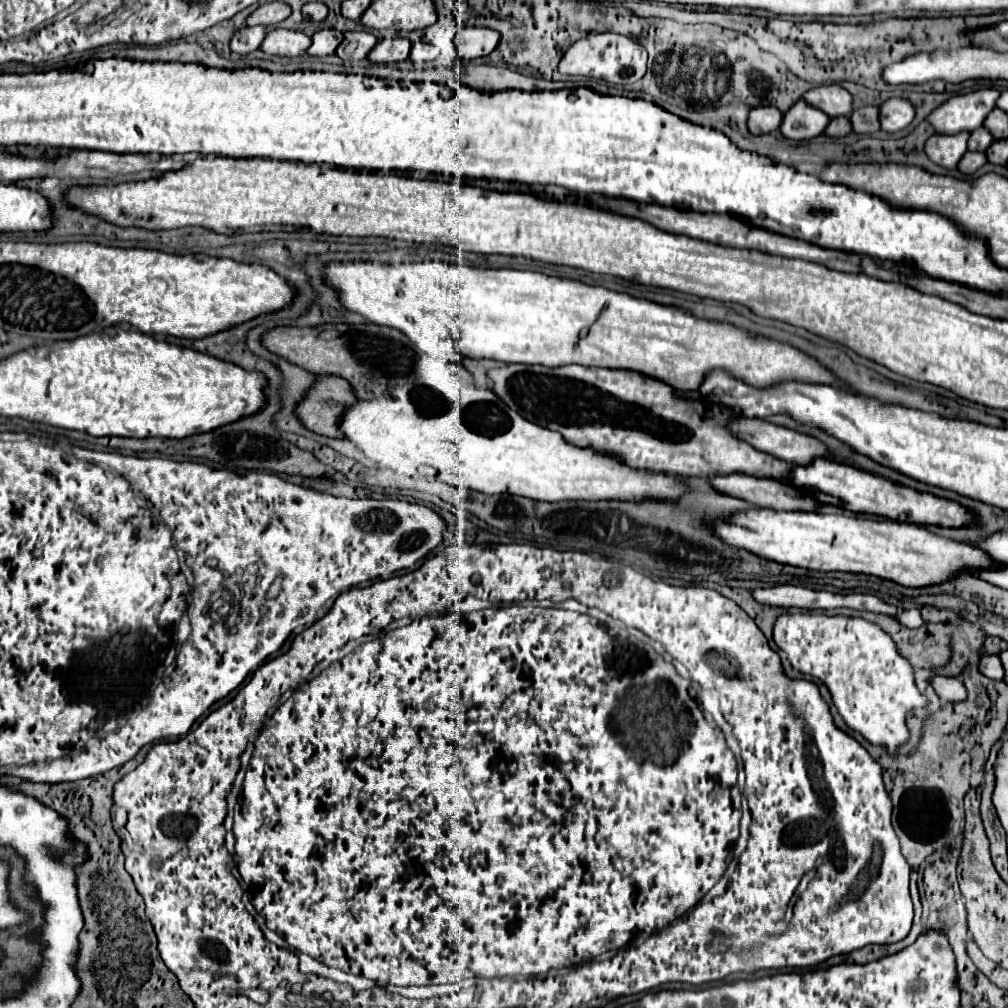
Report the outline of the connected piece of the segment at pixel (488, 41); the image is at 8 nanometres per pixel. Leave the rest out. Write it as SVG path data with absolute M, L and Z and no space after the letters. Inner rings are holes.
M464 27L456 33L456 49L460 59L470 61L476 57L490 55L500 41L500 33L486 27Z

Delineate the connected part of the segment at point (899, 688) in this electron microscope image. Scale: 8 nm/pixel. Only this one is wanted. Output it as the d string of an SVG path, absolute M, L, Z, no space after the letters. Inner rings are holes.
M786 613L780 615L774 623L774 641L788 655L788 661L794 669L818 677L826 683L832 693L838 713L844 717L846 725L862 733L870 743L884 745L896 753L898 745L908 741L906 713L912 707L926 705L926 697L914 685L914 667L896 651L894 641L874 623L868 623L860 617L842 617L842 615L814 615L814 613Z

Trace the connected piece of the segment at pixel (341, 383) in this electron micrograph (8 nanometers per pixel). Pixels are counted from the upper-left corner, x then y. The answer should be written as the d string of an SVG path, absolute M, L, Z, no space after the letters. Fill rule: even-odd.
M336 375L318 377L314 387L308 391L308 397L298 405L296 413L306 429L326 435L344 439L340 431L340 419L344 411L354 405L358 397L352 391L352 385Z

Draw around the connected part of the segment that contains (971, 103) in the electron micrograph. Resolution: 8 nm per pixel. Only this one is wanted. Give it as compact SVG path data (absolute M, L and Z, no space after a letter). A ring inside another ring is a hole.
M978 89L966 95L954 95L936 107L926 121L936 133L960 133L982 127L986 115L996 107L996 89Z

